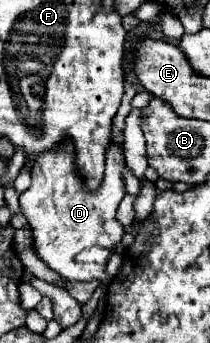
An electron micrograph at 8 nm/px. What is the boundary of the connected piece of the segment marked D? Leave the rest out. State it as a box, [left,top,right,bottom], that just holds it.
[19,142,125,280]

